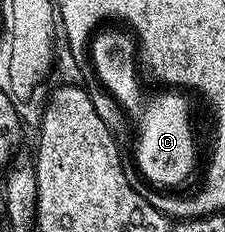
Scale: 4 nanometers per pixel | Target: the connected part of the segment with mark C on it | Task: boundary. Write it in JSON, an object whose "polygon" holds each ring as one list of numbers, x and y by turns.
{"polygon":[[101,28,91,36,88,59,103,87,132,119,136,141,134,159,137,172,147,184,174,189,194,171,198,149,192,131,192,107,185,92,172,89,148,91,138,73,138,48,135,38,123,28]]}

